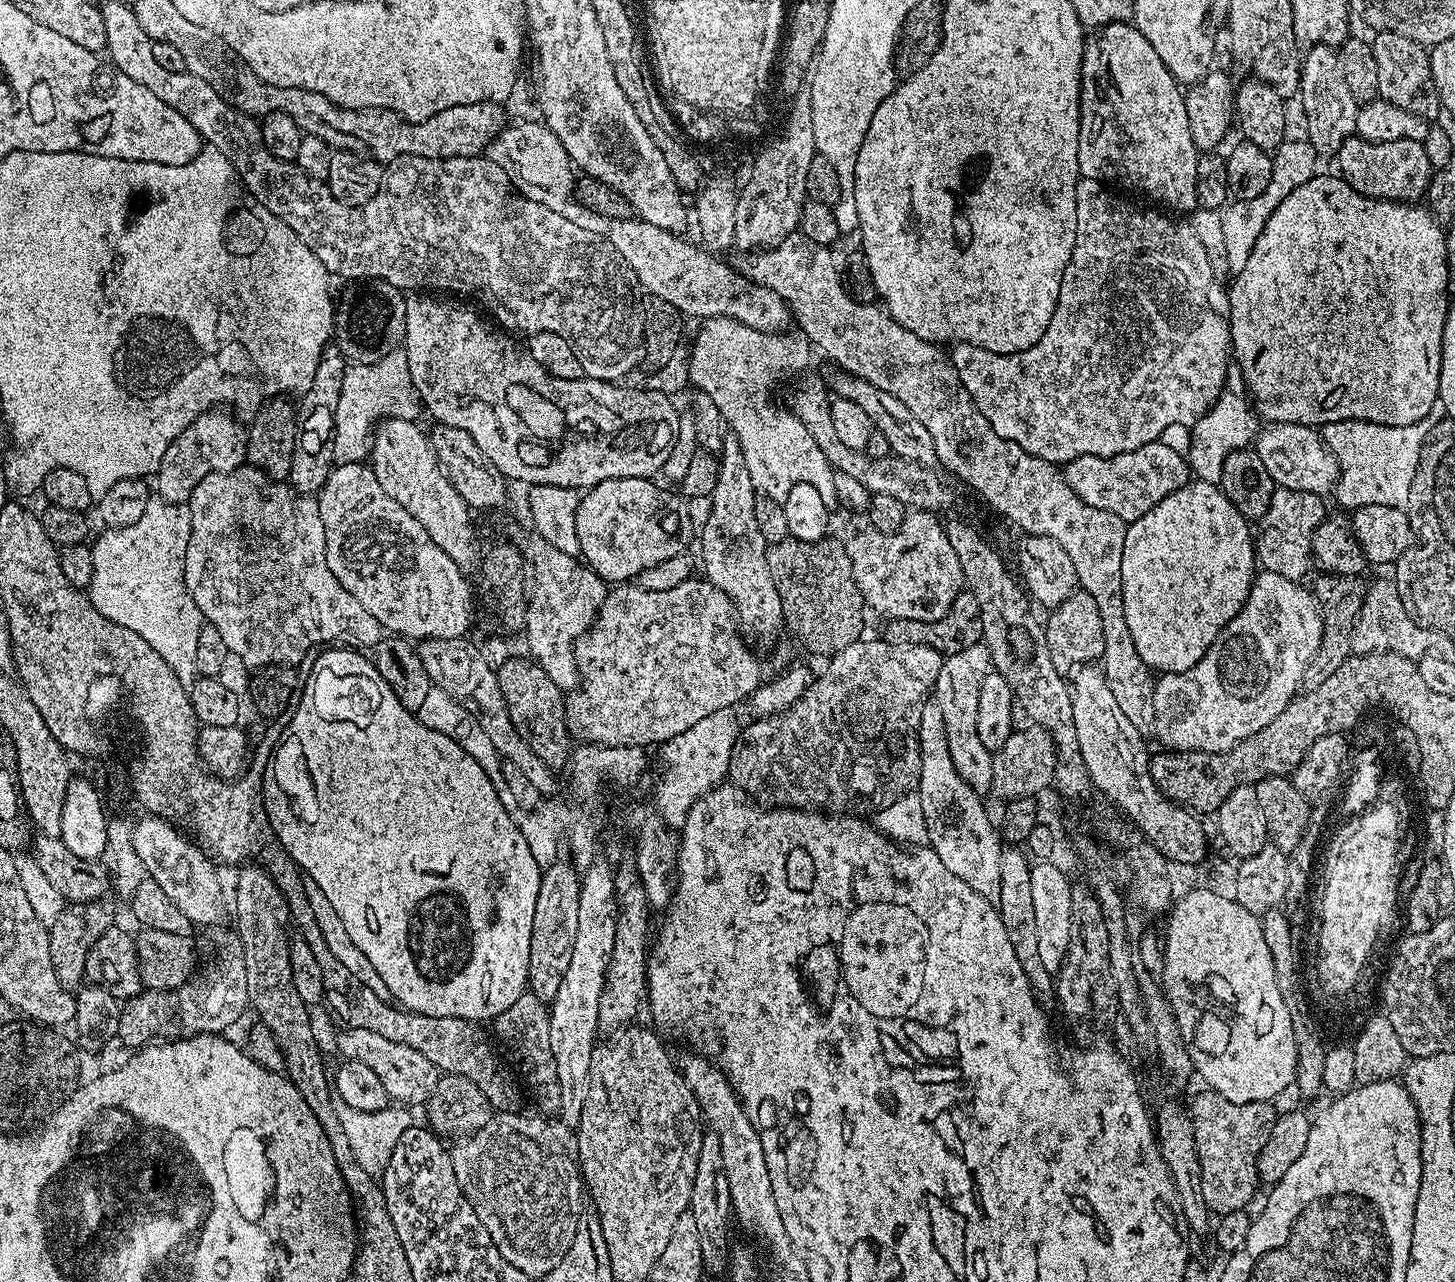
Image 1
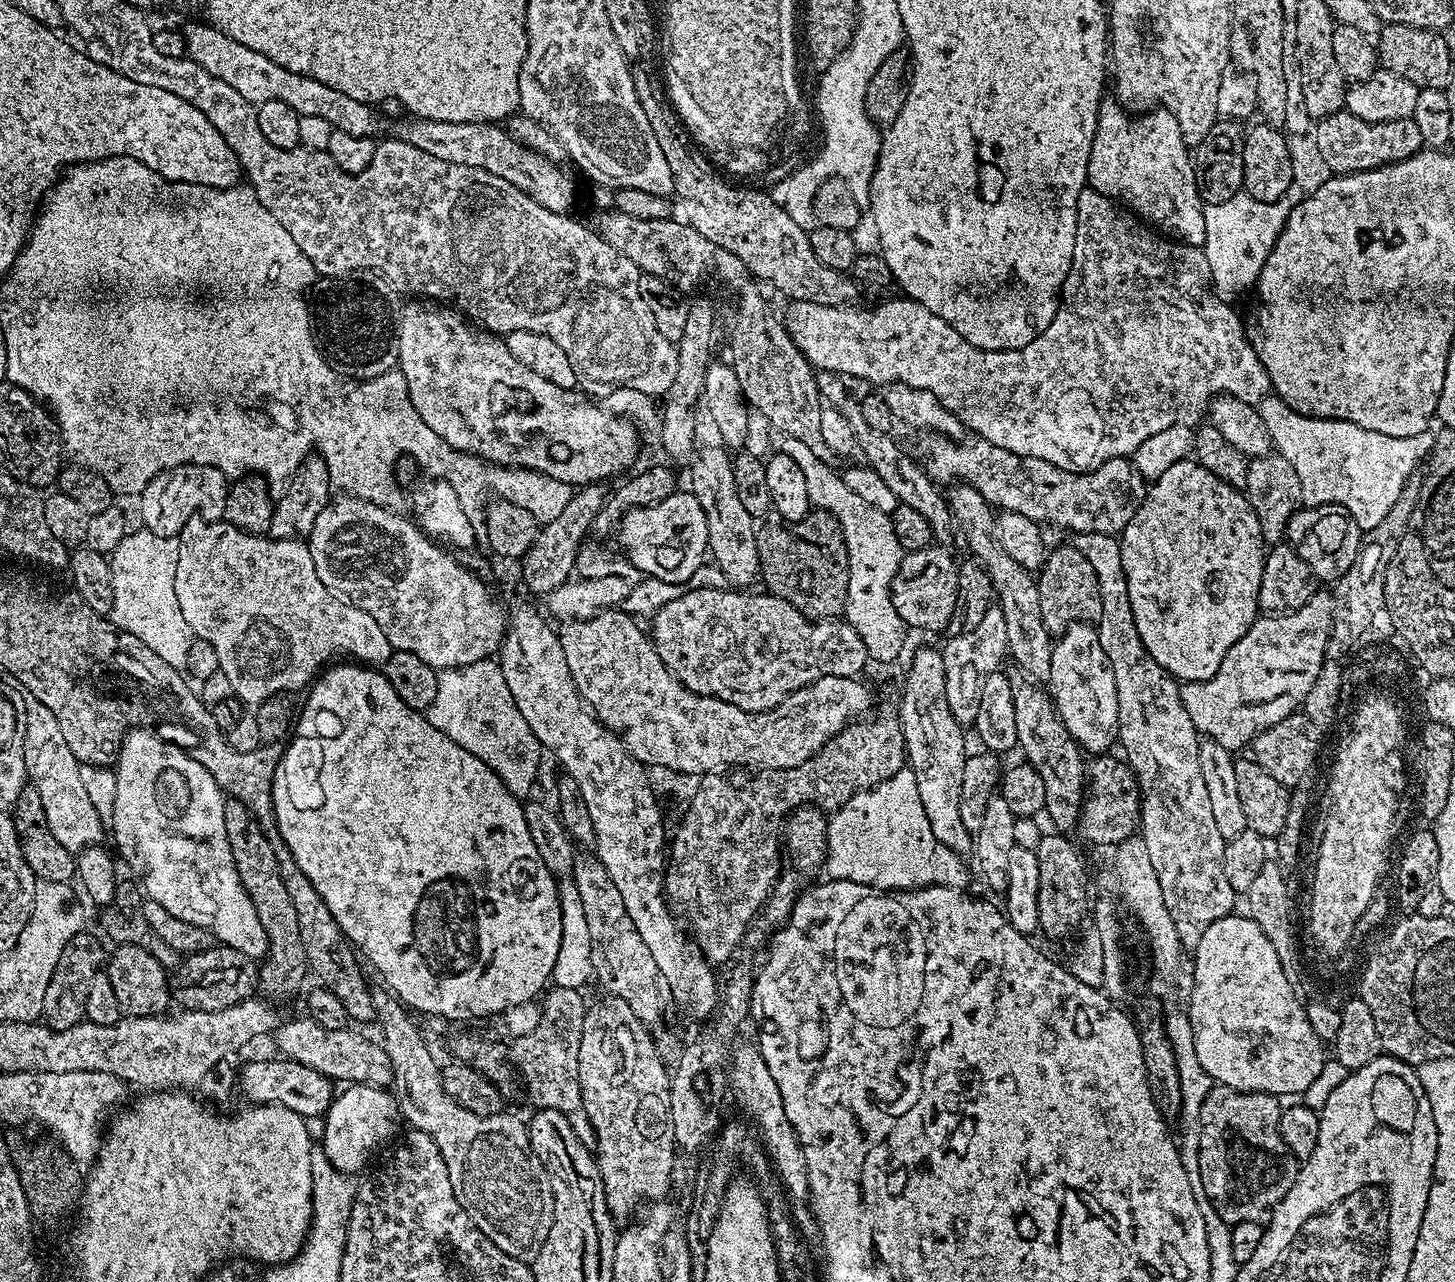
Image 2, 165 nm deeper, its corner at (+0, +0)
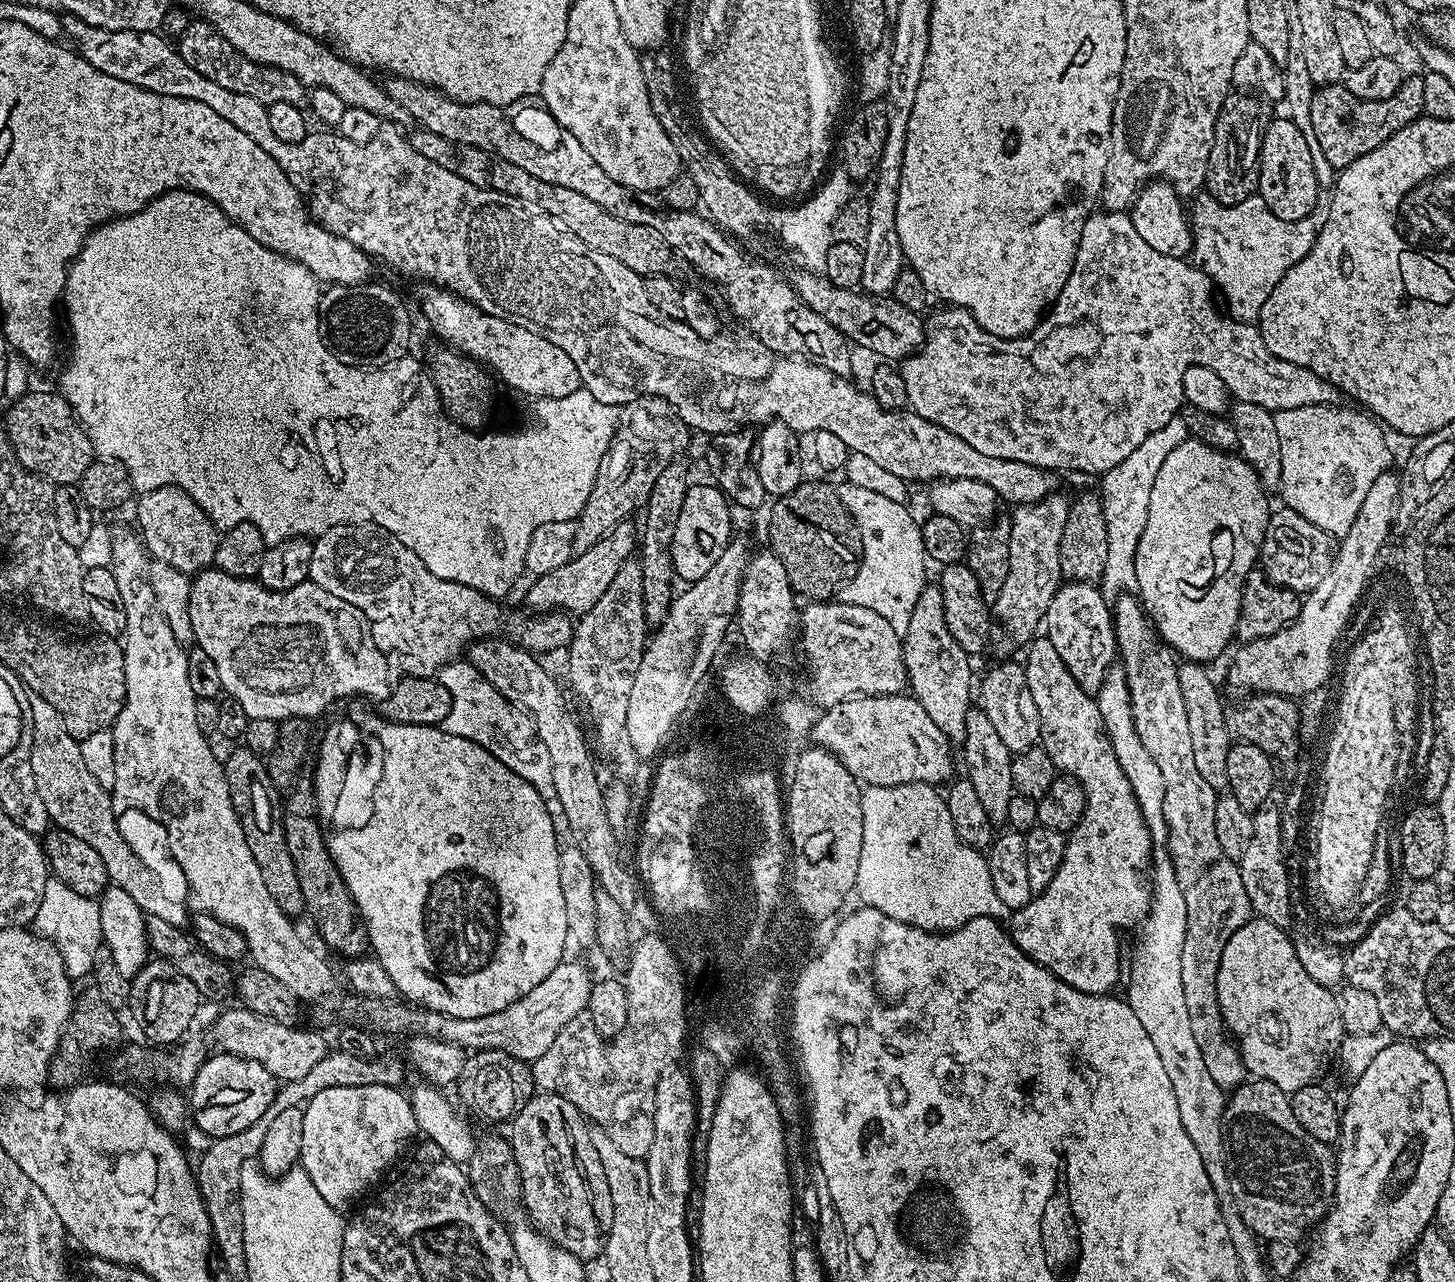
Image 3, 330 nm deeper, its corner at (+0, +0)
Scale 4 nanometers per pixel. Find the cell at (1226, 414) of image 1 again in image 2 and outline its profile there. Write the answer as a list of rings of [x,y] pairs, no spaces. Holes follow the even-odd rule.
[[[1275,394],[1263,396],[1258,405],[1262,422],[1266,422],[1271,447],[1286,458],[1301,483],[1301,498],[1307,507],[1317,508],[1320,504],[1339,506],[1347,512],[1361,530],[1376,530],[1392,516],[1392,508],[1400,503],[1400,495],[1406,482],[1417,471],[1416,463],[1431,453],[1437,429],[1429,426],[1422,434],[1410,438],[1390,438],[1390,434],[1378,434],[1378,430],[1366,430],[1354,422],[1345,420],[1319,420],[1313,416],[1298,414],[1282,398]]]

